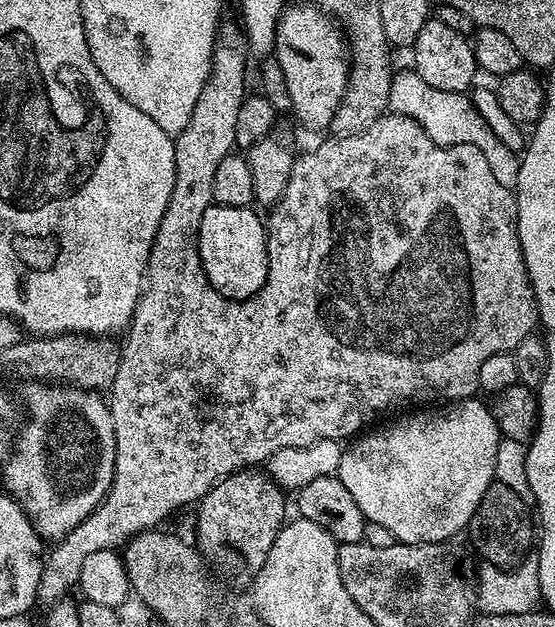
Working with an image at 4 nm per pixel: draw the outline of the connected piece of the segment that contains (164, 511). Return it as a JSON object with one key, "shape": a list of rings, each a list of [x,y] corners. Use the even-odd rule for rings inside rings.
{"shape":[[[230,29],[221,30],[214,43],[210,74],[190,116],[191,126],[218,124],[222,125],[222,133],[194,133],[195,130],[189,128],[174,137],[176,179],[172,183],[172,199],[168,199],[168,207],[164,207],[164,219],[160,219],[160,227],[156,227],[156,239],[152,243],[152,251],[146,264],[142,294],[138,297],[138,305],[125,330],[126,342],[123,340],[120,345],[116,379],[108,390],[112,427],[116,431],[114,482],[102,504],[89,513],[76,528],[68,531],[68,535],[51,548],[54,549],[51,553],[49,550],[45,554],[38,588],[38,601],[44,603],[43,606],[55,604],[59,599],[65,598],[62,596],[66,589],[77,586],[80,567],[88,555],[105,549],[117,550],[138,534],[145,533],[148,529],[158,529],[169,513],[182,509],[185,505],[193,506],[204,495],[208,495],[208,491],[212,491],[216,483],[228,479],[228,475],[261,466],[269,462],[276,451],[284,451],[284,447],[308,447],[317,441],[341,442],[342,437],[353,438],[363,427],[373,426],[385,409],[394,409],[397,405],[410,405],[413,401],[449,403],[473,398],[479,392],[478,376],[484,359],[488,359],[488,355],[511,352],[520,343],[520,339],[535,332],[538,325],[538,308],[518,234],[517,196],[511,189],[499,184],[492,175],[480,147],[436,143],[428,139],[424,127],[412,117],[393,111],[387,112],[386,116],[359,133],[327,136],[327,141],[320,142],[315,149],[308,150],[303,157],[301,154],[295,160],[284,195],[269,210],[270,266],[264,287],[260,287],[256,295],[243,301],[222,297],[220,291],[216,291],[208,283],[206,272],[202,270],[202,260],[198,258],[198,228],[204,211],[213,204],[212,186],[216,170],[220,167],[221,160],[235,148],[236,111],[248,95],[248,45],[239,34],[238,37]],[[209,105],[214,109],[226,105],[226,110],[214,114],[212,110],[206,109]]]}

